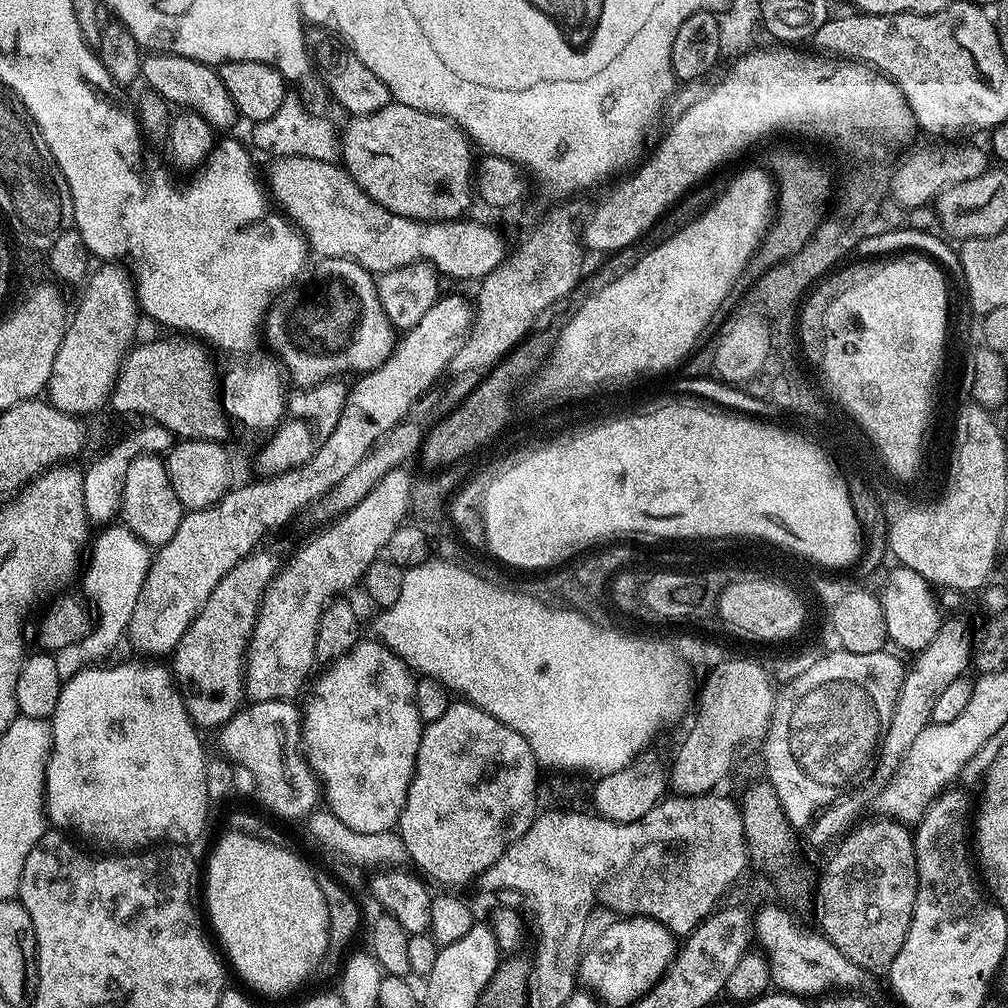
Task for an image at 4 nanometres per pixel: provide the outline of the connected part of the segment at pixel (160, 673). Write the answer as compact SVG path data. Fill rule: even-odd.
M144 662L148 664L116 664L113 668L104 668L108 666L93 666L90 668L84 668L78 674L67 677L64 682L64 688L58 694L58 706L54 706L54 714L50 717L50 723L52 726L52 753L48 756L48 765L46 766L46 778L44 779L44 807L46 809L46 816L49 821L52 820L57 829L68 830L71 826L74 831L81 832L88 840L93 840L96 844L105 844L105 849L108 850L140 850L145 846L155 845L157 842L167 842L172 846L188 846L191 845L191 840L196 840L204 832L204 827L208 824L208 807L210 807L210 801L208 798L208 791L206 790L206 770L204 769L206 763L206 755L204 756L204 748L200 745L201 733L198 731L195 724L188 716L188 711L184 709L184 697L180 694L180 689L176 686L176 681L169 669L164 668L163 663L160 662Z

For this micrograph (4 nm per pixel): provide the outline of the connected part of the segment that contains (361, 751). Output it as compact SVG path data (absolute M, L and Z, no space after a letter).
M361 639L347 653L337 657L327 665L328 668L320 677L315 677L311 685L312 697L308 700L308 705L302 708L302 751L307 759L308 767L316 773L319 787L322 789L322 796L328 799L327 807L346 824L351 830L360 831L362 834L378 834L379 831L393 831L399 825L400 815L406 802L408 787L412 781L412 775L416 769L416 759L418 758L418 746L420 745L420 733L422 731L422 721L418 714L416 705L416 680L413 669L409 668L399 656L379 639Z

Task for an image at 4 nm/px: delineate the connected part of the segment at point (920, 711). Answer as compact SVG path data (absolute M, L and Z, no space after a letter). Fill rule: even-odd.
M952 616L943 621L934 634L934 642L926 646L921 652L915 653L916 660L905 671L902 690L898 694L896 713L892 715L890 726L884 735L882 745L878 750L878 768L880 764L881 777L887 778L898 768L898 762L910 748L910 742L922 734L926 725L932 723L932 711L934 710L934 698L946 690L946 685L954 682L954 678L965 675L969 671L974 660L974 644L972 648L972 628L964 620Z

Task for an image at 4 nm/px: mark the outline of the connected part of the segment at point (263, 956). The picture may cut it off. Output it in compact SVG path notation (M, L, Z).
M229 831L228 836L224 836L216 844L216 849L212 852L212 857L208 860L208 916L212 919L212 928L216 931L216 936L220 939L219 947L224 947L223 955L228 955L227 963L236 967L236 972L252 988L257 988L260 992L265 992L268 996L284 996L287 992L292 992L315 968L321 967L322 961L328 955L328 911L326 910L326 898L322 898L320 881L317 873L312 873L312 868L300 856L295 856L288 848L279 848L276 844L271 844L268 838L258 836L247 836L241 832Z

